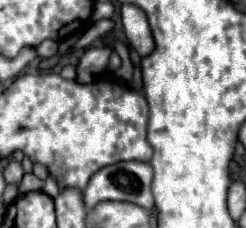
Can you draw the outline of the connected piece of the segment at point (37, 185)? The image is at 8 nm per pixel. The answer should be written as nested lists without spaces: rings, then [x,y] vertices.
[[[24,173],[22,181],[20,181],[20,193],[24,191],[40,191],[44,187],[44,181],[38,179],[34,173]]]

